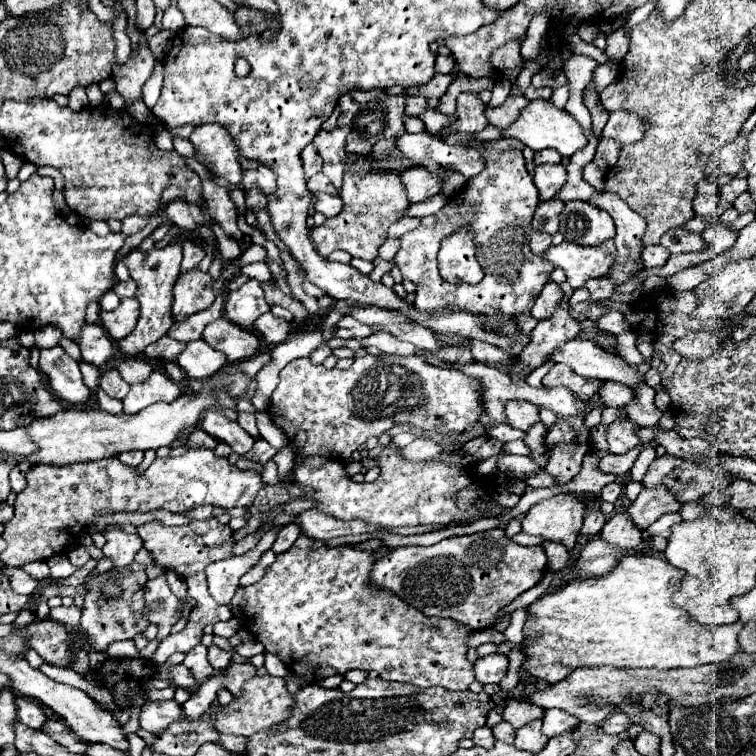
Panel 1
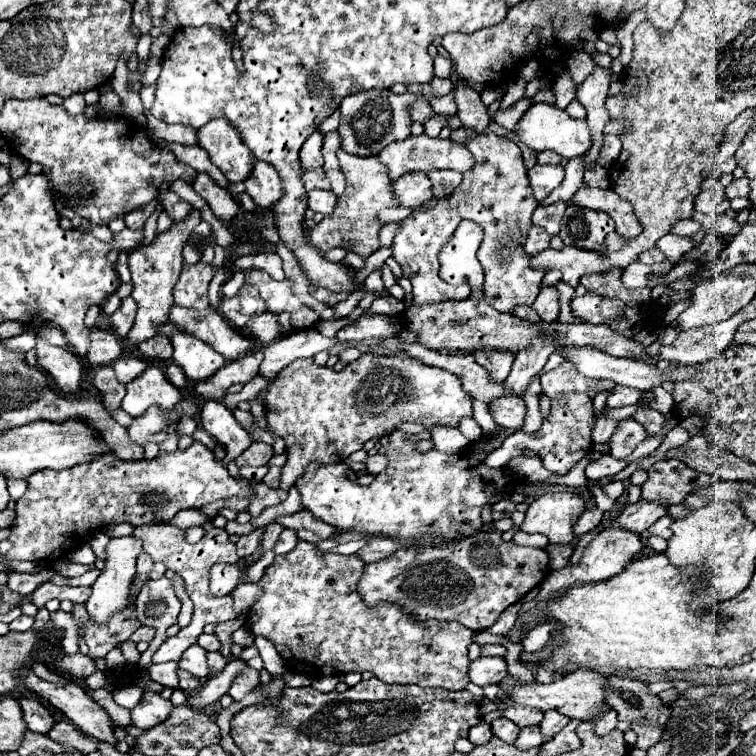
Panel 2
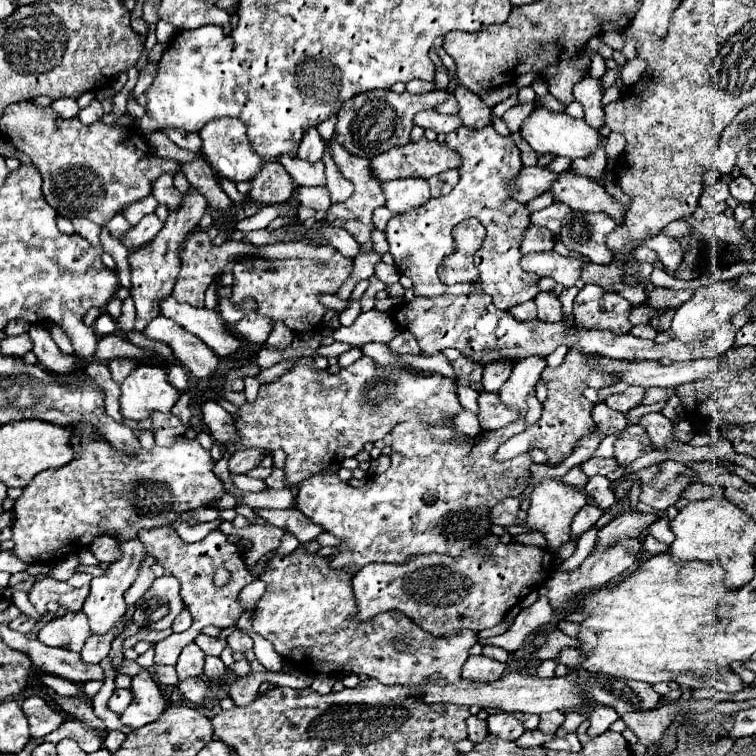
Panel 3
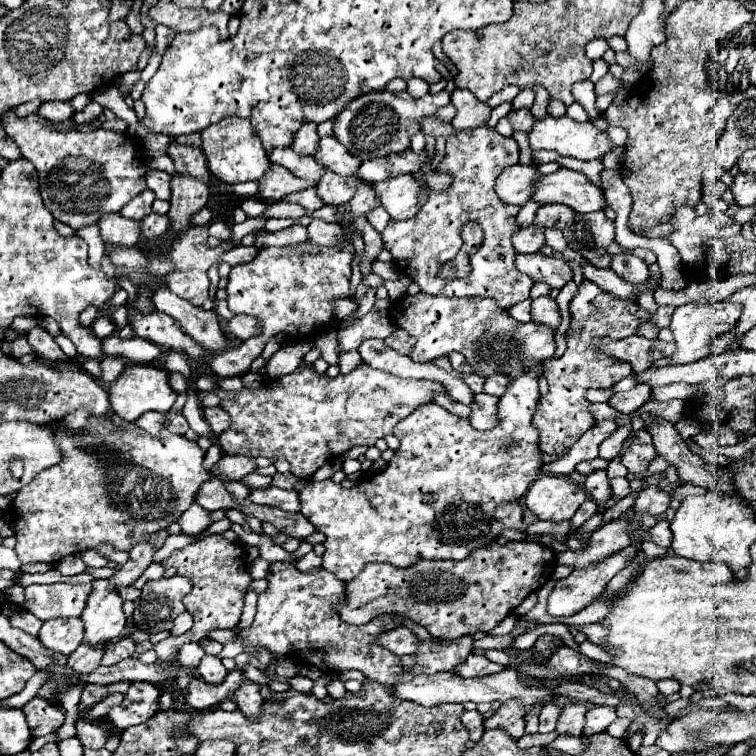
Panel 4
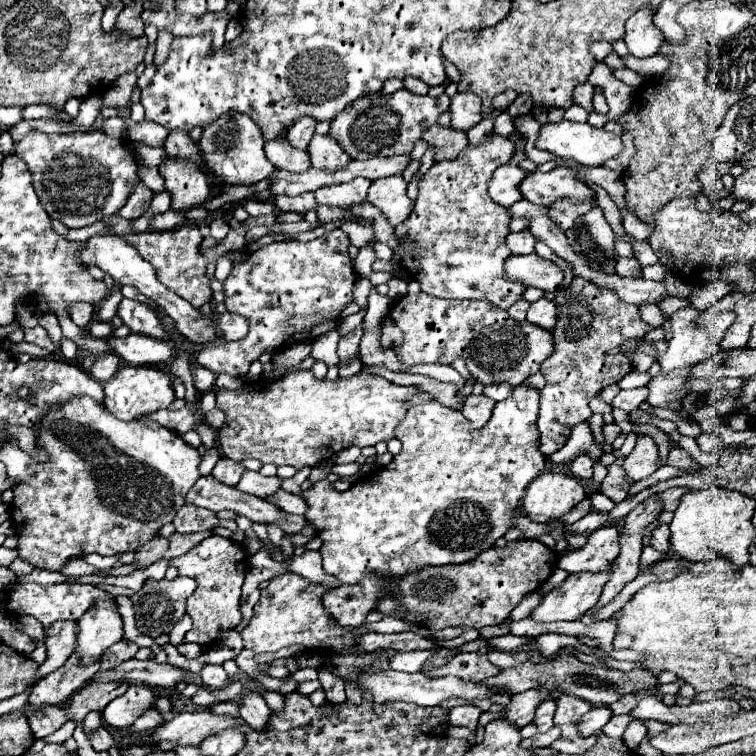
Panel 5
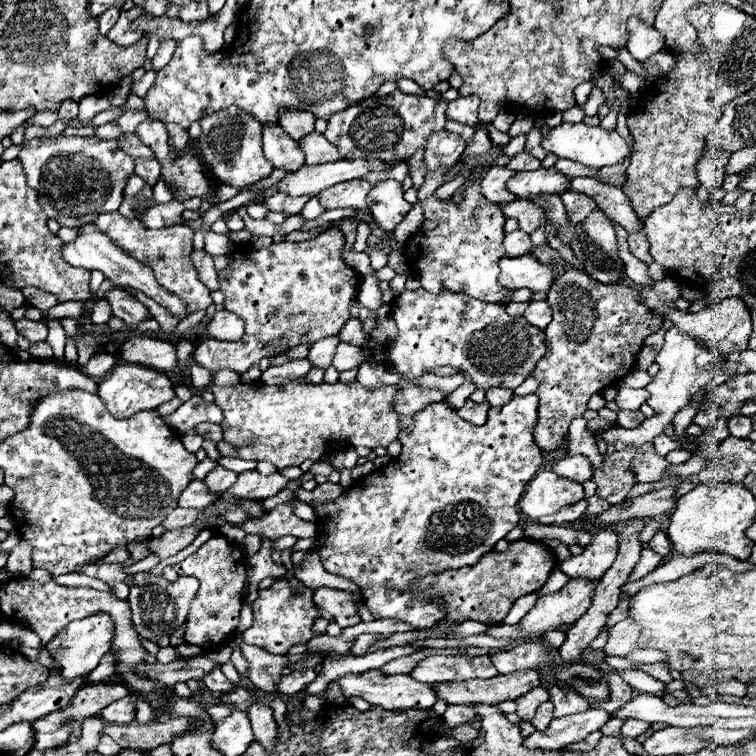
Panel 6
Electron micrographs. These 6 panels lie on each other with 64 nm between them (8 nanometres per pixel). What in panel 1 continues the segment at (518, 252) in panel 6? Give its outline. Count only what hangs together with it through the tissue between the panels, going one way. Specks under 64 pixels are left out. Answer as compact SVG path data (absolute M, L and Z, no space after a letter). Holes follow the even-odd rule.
M532 232L530 234L530 248L532 248L532 252L534 254L538 254L538 256L542 256L548 248L550 248L550 242L552 240L552 236L550 234L546 234L546 232Z

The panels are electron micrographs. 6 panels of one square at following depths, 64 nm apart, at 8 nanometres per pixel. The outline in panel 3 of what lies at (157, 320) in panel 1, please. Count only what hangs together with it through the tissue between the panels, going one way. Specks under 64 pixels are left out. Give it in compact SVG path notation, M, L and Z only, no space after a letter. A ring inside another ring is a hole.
M190 186L188 192L182 194L182 204L178 208L170 210L168 220L166 220L162 232L158 232L156 240L142 246L142 250L130 252L130 256L128 256L128 262L132 268L132 290L130 292L136 302L136 326L134 326L136 330L142 332L146 328L146 324L160 314L158 302L172 292L174 280L180 270L180 258L178 258L180 246L182 246L186 234L190 234L198 226L202 214L206 212L206 206L208 206L208 202L204 200L204 196L194 186Z

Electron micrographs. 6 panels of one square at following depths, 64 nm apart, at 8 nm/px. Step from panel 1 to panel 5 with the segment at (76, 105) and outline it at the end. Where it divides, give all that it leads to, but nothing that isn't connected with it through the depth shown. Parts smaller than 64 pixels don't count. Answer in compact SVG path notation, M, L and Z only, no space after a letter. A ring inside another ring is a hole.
M28 106L28 108L24 108L22 118L24 118L24 120L50 118L52 114L58 114L58 112L64 112L64 110L56 110L56 108L50 108L50 106Z

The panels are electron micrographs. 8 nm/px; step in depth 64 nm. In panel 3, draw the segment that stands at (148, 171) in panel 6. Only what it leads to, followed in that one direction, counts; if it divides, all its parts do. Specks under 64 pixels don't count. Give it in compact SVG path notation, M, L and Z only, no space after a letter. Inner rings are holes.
M164 174L152 182L152 194L160 204L166 204L170 210L180 206L180 192L176 190L172 176Z

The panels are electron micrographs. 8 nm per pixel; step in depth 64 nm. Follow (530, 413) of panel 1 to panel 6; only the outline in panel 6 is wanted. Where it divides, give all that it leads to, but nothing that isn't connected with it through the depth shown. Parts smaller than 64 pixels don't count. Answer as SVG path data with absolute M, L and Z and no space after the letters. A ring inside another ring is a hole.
M466 400L466 404L460 408L460 410L456 410L456 414L462 418L462 420L466 420L466 422L470 422L470 424L476 424L476 426L482 426L484 422L486 422L486 412L488 412L488 402L484 402L484 404L474 404L472 400Z

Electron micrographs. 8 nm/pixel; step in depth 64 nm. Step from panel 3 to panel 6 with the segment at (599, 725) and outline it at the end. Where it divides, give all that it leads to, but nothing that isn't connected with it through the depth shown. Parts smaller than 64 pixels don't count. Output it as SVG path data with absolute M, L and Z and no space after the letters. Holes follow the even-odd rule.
M588 710L564 718L554 718L546 730L532 732L526 740L526 748L546 748L546 750L560 750L568 744L584 740L590 732L600 730L608 722L606 710Z

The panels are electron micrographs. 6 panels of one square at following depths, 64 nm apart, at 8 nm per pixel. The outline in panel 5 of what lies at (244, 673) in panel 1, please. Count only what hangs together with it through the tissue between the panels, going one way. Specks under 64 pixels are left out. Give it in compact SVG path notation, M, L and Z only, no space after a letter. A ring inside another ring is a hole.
M246 694L240 704L240 716L248 722L252 730L264 730L270 720L272 710L260 694Z

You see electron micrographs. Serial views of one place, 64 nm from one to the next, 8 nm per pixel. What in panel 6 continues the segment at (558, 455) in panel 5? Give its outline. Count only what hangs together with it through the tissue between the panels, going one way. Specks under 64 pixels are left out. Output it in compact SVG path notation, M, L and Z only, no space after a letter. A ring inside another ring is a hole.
M584 418L572 420L570 430L568 430L568 448L566 450L570 455L582 454L588 456L590 462L592 462L592 468L602 466L602 456L598 452L594 436L586 432L586 420Z

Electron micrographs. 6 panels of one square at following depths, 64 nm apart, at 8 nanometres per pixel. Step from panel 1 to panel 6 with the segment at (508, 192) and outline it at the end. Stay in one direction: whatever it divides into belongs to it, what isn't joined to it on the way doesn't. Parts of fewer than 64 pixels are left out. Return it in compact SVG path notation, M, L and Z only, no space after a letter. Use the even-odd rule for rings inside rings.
M498 146L492 148L492 158L488 160L460 162L464 164L462 174L466 176L466 180L474 173L479 173L479 176L466 186L464 200L460 204L454 204L450 200L438 200L434 196L436 188L446 182L448 168L440 168L438 172L426 174L419 188L418 202L424 208L424 222L416 232L416 236L412 236L410 242L406 244L406 258L412 270L418 272L422 288L426 288L428 292L440 292L442 288L448 288L452 292L468 292L468 296L480 298L484 302L494 302L494 304L506 302L508 296L512 294L506 288L500 288L496 284L500 274L498 260L504 256L502 240L504 240L506 218L496 204L492 204L480 194L480 180L489 168L481 172L478 166L492 162L496 156L498 156Z

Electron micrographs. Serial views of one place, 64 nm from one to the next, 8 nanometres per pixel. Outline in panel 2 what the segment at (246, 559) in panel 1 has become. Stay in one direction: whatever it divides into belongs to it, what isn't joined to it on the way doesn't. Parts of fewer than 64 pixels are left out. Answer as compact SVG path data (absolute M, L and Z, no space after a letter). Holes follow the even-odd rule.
M214 564L210 570L210 590L216 596L232 592L238 584L240 568L236 564Z

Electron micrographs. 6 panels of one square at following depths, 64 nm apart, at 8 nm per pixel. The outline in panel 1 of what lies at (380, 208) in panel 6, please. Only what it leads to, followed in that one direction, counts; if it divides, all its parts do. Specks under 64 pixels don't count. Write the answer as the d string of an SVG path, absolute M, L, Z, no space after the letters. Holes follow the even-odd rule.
M410 168L408 172L402 172L402 184L406 186L406 196L410 204L424 202L440 192L442 184L424 168Z

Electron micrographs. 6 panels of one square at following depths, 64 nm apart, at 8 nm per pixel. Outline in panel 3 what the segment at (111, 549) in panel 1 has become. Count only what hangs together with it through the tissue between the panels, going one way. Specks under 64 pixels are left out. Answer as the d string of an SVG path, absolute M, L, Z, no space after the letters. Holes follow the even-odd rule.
M128 540L124 544L120 544L120 550L122 550L122 560L114 562L108 566L108 572L106 576L100 576L100 578L92 578L90 582L90 594L84 602L84 614L88 616L90 620L90 632L92 634L108 634L120 620L122 616L126 614L126 602L124 602L124 592L134 584L136 576L140 574L140 566L144 562L144 558L148 556L146 552L146 546L140 542L140 540Z

